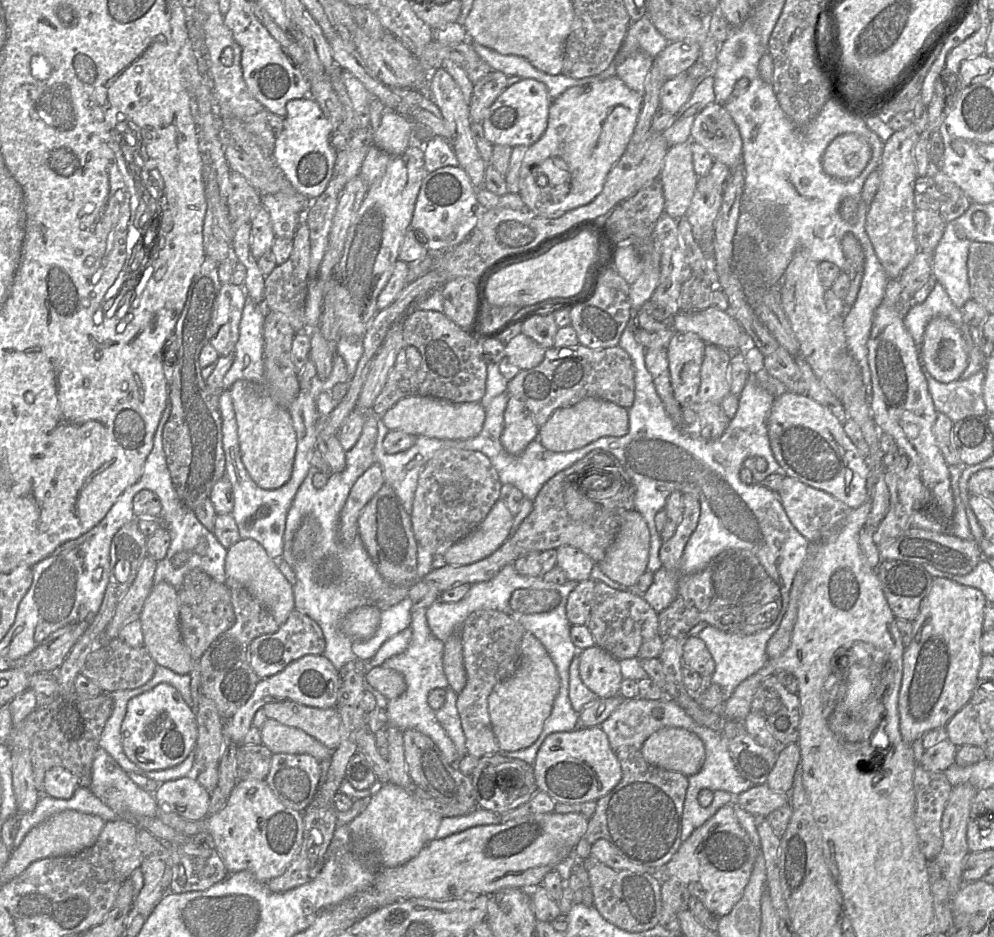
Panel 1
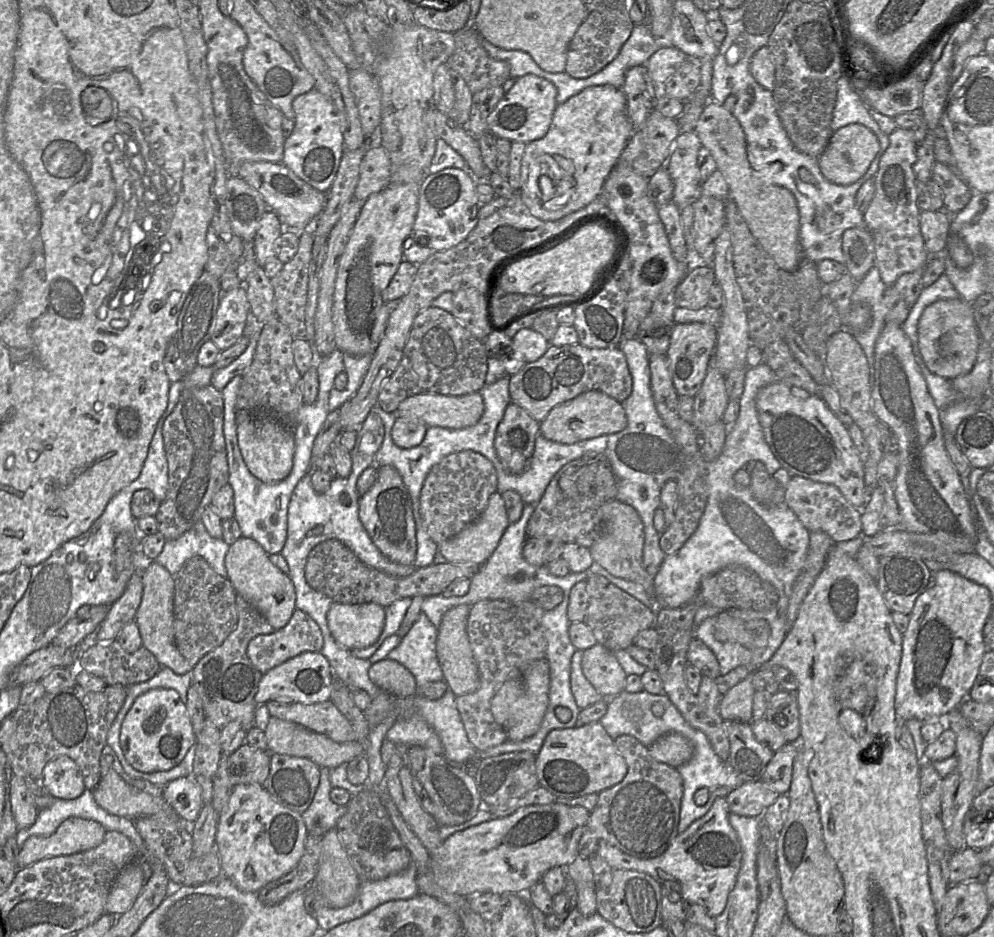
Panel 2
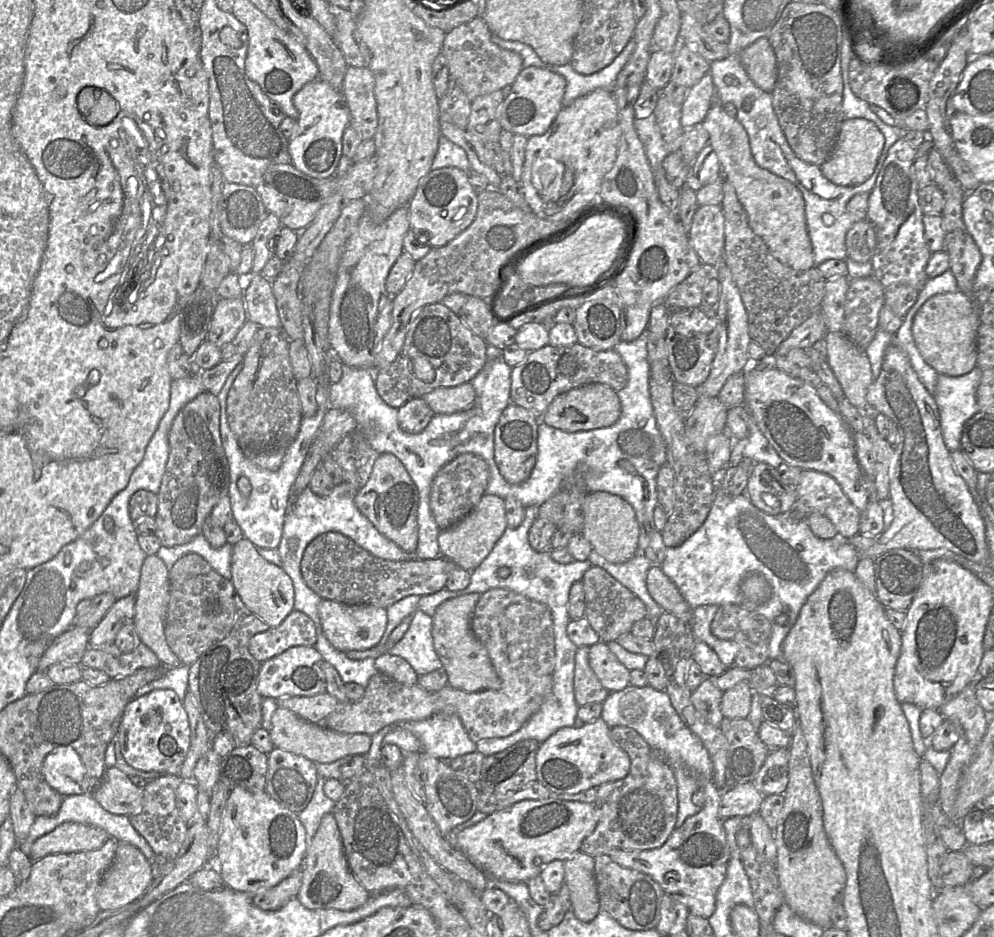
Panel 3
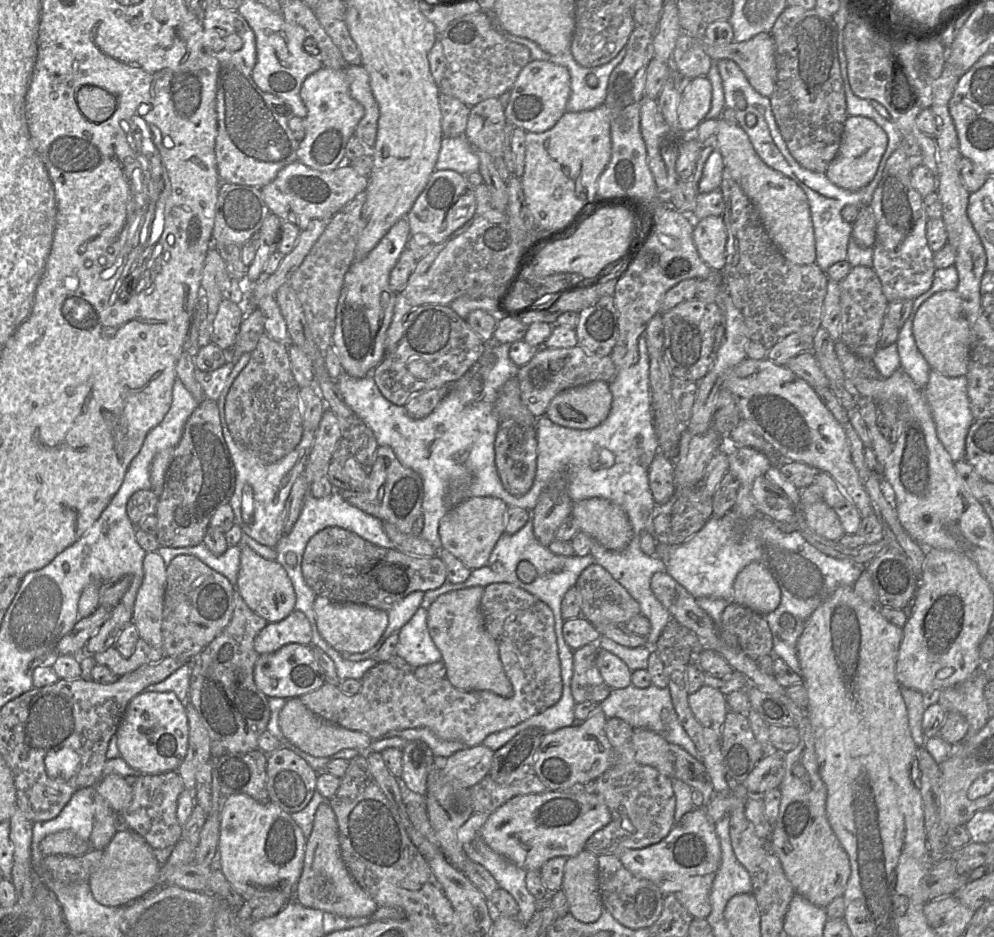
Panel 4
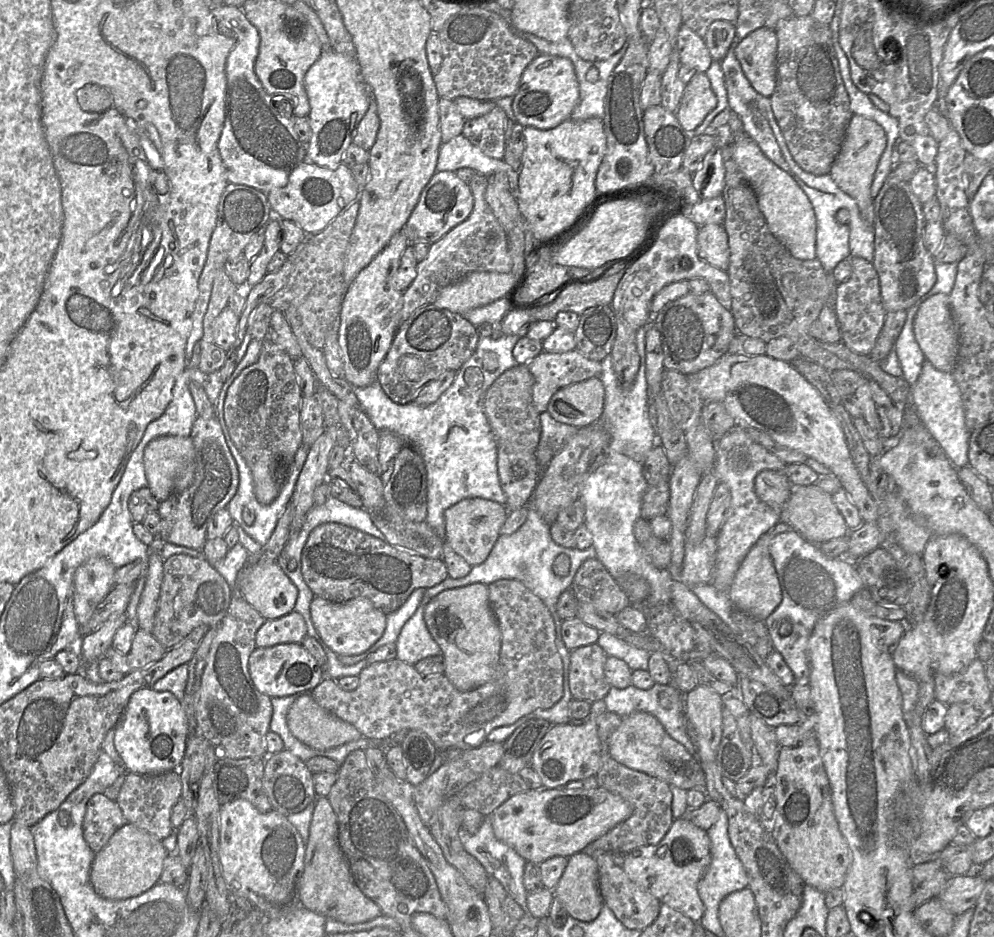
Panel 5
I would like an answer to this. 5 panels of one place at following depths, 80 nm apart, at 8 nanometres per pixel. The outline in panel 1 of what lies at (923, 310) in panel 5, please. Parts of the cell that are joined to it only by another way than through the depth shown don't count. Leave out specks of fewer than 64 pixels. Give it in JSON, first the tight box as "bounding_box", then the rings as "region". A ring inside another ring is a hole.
{"bounding_box":[921,316,969,383],"region":[[[940,316],[925,328],[921,355],[931,376],[942,383],[958,380],[969,360],[960,330],[951,320]]]}

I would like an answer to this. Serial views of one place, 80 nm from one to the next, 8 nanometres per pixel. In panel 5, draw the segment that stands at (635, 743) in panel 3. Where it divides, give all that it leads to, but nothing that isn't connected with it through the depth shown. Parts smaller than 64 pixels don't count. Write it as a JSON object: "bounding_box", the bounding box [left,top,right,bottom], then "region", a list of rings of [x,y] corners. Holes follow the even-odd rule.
{"bounding_box":[584,711,674,857],"region":[[[610,711],[604,712],[597,718],[597,731],[601,744],[601,765],[596,774],[596,779],[598,787],[626,800],[632,808],[632,813],[629,818],[617,824],[584,849],[586,853],[593,857],[600,853],[625,855],[642,846],[656,845],[664,838],[674,821],[670,785],[661,779],[620,764],[609,753],[609,738],[620,726],[623,718]]]}

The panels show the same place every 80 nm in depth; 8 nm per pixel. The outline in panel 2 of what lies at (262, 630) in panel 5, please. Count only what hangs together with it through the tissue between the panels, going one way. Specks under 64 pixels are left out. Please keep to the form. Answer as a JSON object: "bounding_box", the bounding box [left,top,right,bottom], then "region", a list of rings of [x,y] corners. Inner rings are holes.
{"bounding_box":[247,609,324,674],"region":[[[295,609],[289,622],[271,634],[257,635],[250,640],[247,655],[262,674],[304,652],[320,652],[324,640],[318,624],[306,613]]]}

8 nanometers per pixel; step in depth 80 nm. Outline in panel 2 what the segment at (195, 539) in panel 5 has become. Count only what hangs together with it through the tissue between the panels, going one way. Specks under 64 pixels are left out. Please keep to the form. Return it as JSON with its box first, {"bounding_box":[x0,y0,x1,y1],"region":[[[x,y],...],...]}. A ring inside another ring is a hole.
{"bounding_box":[155,385,229,540],"region":[[[212,385],[183,389],[163,426],[163,442],[168,462],[168,490],[155,517],[158,532],[174,540],[201,520],[214,495],[229,482],[225,439],[224,405],[220,391]]]}

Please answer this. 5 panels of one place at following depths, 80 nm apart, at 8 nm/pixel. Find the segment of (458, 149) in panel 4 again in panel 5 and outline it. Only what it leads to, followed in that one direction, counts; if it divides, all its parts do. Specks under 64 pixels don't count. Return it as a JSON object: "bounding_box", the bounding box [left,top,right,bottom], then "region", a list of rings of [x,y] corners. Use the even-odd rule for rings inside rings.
{"bounding_box":[436,135,519,192],"region":[[[464,135],[454,137],[441,144],[436,164],[436,171],[452,171],[460,168],[471,168],[476,173],[492,176],[496,172],[504,172],[508,176],[511,192],[518,191],[519,172],[515,171],[503,159],[494,159],[485,155]]]}

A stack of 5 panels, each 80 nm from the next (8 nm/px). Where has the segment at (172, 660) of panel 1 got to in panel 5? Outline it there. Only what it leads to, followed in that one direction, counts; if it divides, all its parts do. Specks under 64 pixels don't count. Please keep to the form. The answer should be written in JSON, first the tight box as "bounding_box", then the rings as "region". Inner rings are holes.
{"bounding_box":[137,549,163,632],"region":[[[150,549],[147,575],[137,607],[137,628],[152,632],[163,579],[163,559],[158,551]]]}

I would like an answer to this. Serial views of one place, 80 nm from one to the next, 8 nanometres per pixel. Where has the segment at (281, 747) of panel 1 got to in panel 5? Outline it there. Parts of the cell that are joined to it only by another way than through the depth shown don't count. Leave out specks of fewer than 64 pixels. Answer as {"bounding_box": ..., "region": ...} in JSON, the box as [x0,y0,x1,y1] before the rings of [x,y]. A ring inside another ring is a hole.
{"bounding_box":[287,692,363,750],"region":[[[308,692],[300,694],[287,712],[290,732],[316,750],[327,750],[363,737],[352,724],[321,707]]]}

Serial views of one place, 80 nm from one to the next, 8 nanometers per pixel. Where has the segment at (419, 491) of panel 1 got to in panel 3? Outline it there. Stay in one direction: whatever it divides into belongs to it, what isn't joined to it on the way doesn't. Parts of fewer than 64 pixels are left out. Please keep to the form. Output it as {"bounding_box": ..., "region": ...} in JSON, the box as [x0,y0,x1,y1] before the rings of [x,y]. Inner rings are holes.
{"bounding_box":[430,453,489,529],"region":[[[471,453],[460,454],[435,475],[430,490],[430,509],[439,529],[448,529],[464,519],[480,502],[489,481],[487,463]]]}

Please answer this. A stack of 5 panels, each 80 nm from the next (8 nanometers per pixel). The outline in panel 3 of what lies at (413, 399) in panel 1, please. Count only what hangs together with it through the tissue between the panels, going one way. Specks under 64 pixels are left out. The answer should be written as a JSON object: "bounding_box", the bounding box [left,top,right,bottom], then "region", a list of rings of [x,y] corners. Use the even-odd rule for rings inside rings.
{"bounding_box":[421,383,475,414],"region":[[[471,383],[453,387],[440,387],[424,394],[421,398],[434,414],[453,414],[469,409],[475,400],[475,390]]]}

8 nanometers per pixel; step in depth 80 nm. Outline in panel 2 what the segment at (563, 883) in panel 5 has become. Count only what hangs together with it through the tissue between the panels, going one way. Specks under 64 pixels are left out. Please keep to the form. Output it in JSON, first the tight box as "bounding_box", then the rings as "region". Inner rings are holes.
{"bounding_box":[565,855,597,917],"region":[[[577,855],[565,869],[567,877],[574,881],[577,888],[576,908],[585,917],[593,915],[597,910],[596,893],[593,871],[588,858]]]}

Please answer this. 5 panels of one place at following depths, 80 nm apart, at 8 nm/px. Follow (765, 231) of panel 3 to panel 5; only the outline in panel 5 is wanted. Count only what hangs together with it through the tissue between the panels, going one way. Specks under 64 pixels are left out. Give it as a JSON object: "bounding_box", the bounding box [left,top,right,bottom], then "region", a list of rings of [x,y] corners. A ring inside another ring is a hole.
{"bounding_box":[733,133,816,260],"region":[[[746,133],[733,135],[733,159],[745,180],[755,192],[770,232],[800,260],[816,258],[816,216],[807,195],[784,170],[767,158],[757,143]]]}

